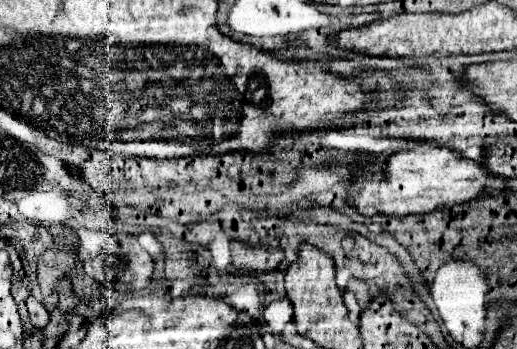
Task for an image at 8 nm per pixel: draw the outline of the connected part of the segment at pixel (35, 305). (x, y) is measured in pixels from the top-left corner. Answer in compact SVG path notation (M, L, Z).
M30 296L30 298L26 300L26 306L28 306L28 318L30 318L30 322L32 322L36 328L44 328L44 326L48 324L48 312L46 312L44 304L42 304L38 298Z

